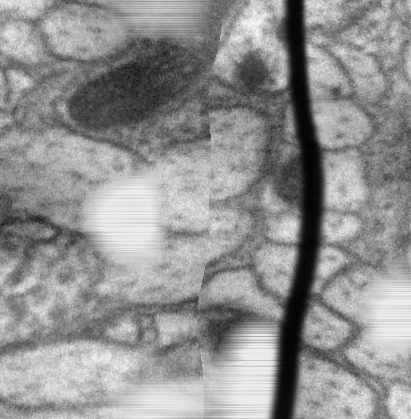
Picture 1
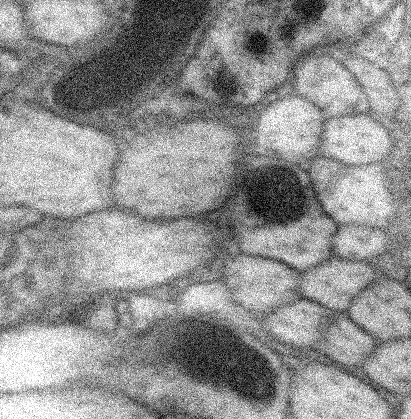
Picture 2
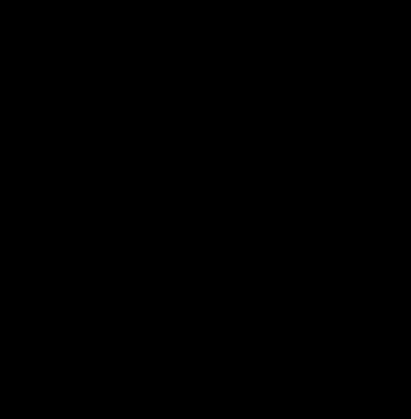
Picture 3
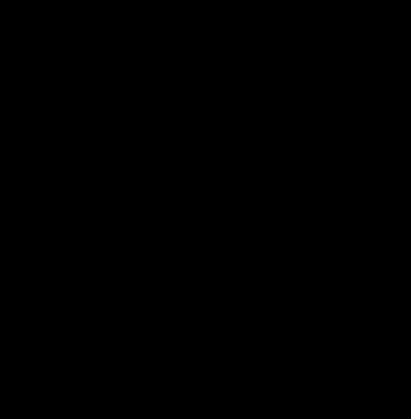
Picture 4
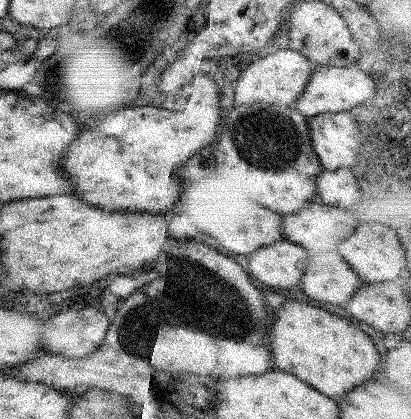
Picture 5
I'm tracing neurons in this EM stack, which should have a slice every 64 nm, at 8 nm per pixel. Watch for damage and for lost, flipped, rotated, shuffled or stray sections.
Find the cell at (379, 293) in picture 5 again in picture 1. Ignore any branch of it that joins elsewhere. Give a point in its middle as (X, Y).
(384, 352)

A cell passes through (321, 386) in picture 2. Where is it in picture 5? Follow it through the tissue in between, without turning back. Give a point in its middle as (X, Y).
(320, 348)

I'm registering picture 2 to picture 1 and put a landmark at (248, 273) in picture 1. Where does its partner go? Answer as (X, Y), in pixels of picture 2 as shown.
(222, 286)

